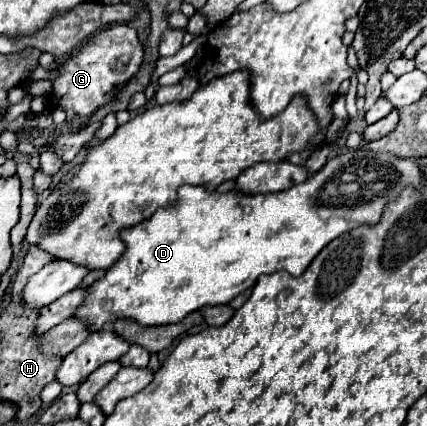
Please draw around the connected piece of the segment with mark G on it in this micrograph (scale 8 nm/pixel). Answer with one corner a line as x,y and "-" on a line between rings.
127,23
110,25
108,29
96,33
74,57
70,57
64,67
60,69
60,75
54,79
54,91
48,99
50,107
62,107
72,119
72,115
80,115
82,121
86,121
94,109
108,103
116,91
112,91
116,85
126,83
138,73
138,67
142,63
142,43
136,29

